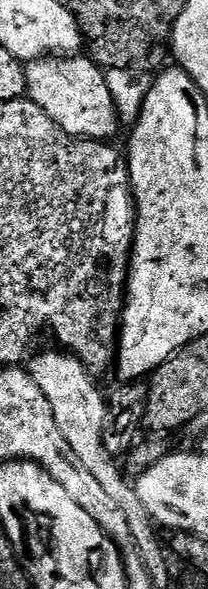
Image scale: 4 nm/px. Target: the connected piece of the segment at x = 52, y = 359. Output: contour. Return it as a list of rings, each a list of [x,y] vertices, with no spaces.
[[[58,351],[41,354],[37,359],[32,359],[34,362],[33,366],[31,365],[31,373],[35,384],[39,384],[39,388],[43,388],[43,396],[51,400],[56,423],[63,432],[73,457],[87,468],[87,472],[102,485],[105,493],[124,505],[130,505],[132,500],[137,498],[136,487],[121,474],[116,460],[113,459],[112,449],[105,443],[109,426],[106,397],[103,398],[94,380],[96,377],[80,358]]]

